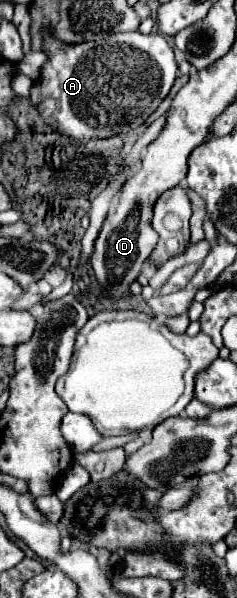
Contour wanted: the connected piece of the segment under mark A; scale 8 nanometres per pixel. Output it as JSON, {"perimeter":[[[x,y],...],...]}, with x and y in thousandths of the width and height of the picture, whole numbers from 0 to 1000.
{"perimeter":[[[203,55],[186,59],[186,85],[211,92],[211,99],[177,112],[160,139],[143,139],[135,145],[127,169],[169,179],[169,192],[211,202],[228,216],[287,226],[329,242],[363,242],[380,232],[498,226],[515,216],[591,212],[692,169],[751,125],[734,82],[675,55],[481,55],[456,65],[354,69],[329,75],[278,75]]]}

